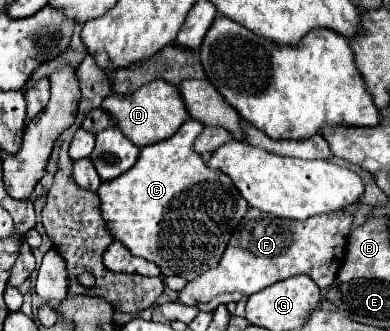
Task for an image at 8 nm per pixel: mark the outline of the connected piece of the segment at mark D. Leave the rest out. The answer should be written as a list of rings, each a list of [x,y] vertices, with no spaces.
[[[163,80],[149,82],[127,96],[113,92],[101,102],[101,108],[117,120],[117,128],[139,148],[169,138],[189,118],[187,110],[183,108],[183,100],[179,100],[177,86],[167,84]]]

